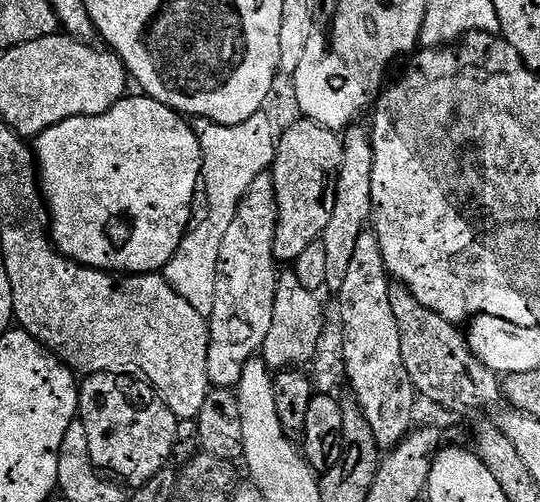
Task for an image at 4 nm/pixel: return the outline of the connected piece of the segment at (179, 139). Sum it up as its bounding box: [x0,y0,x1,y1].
[33,96,203,276]

